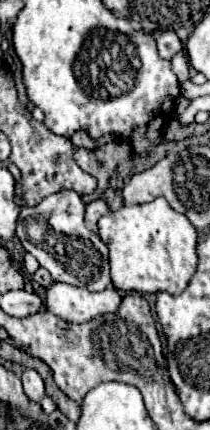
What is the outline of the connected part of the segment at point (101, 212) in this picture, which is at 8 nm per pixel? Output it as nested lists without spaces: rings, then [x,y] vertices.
[[[93,200],[87,204],[87,214],[85,214],[85,224],[91,232],[97,232],[97,220],[101,216],[105,216],[105,212],[109,212],[109,206],[105,204],[105,200]]]

